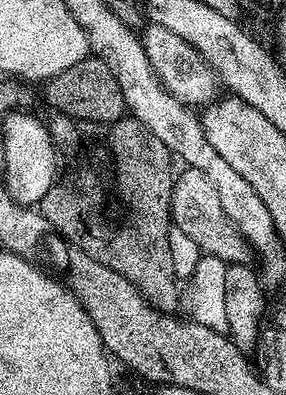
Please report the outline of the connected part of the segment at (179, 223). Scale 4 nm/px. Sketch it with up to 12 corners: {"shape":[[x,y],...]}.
{"shape":[[185,168],[172,222],[201,254],[251,266],[254,252],[214,186]]}

